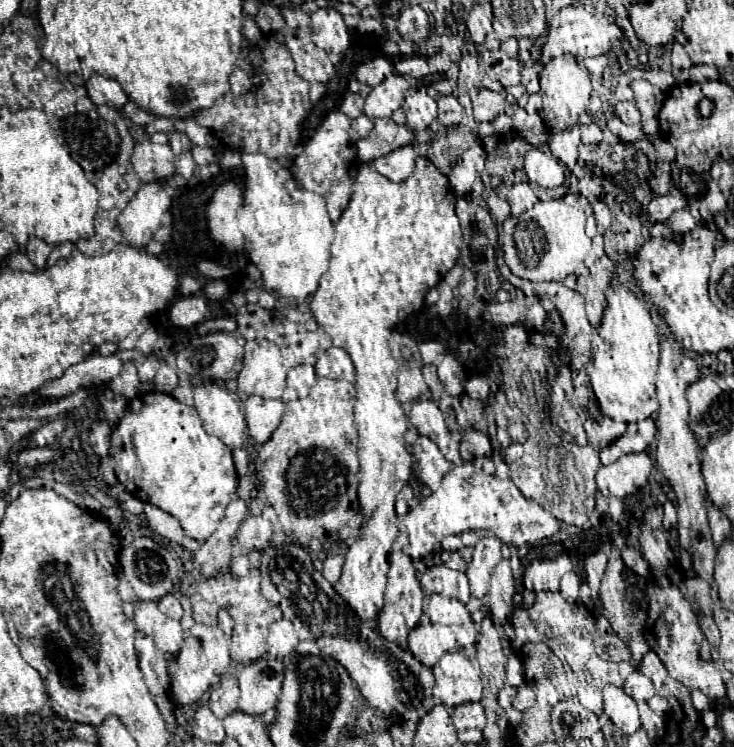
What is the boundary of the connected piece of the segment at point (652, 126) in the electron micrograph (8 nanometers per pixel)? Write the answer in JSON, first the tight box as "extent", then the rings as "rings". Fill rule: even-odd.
{"extent":[631,79,663,137],"rings":[[[639,79],[639,81],[633,81],[631,83],[631,89],[635,93],[635,101],[637,101],[637,107],[641,111],[641,129],[645,135],[649,137],[655,137],[657,135],[657,113],[659,113],[659,107],[663,103],[663,93],[659,87],[651,85],[649,81],[645,79]]]}

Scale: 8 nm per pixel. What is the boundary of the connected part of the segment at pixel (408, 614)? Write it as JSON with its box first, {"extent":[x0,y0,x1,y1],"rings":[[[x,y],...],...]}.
{"extent":[377,551,423,649],"rings":[[[391,551],[389,555],[389,571],[387,571],[387,587],[385,587],[385,605],[377,615],[377,629],[383,639],[391,639],[391,643],[399,643],[399,647],[407,649],[409,631],[419,625],[423,613],[423,589],[417,579],[415,563],[411,557],[401,551]]]}

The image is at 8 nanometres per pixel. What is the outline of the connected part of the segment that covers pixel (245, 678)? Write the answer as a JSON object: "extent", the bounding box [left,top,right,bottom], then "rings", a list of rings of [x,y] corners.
{"extent":[239,661,283,715],"rings":[[[255,661],[245,665],[239,675],[239,711],[247,715],[263,715],[277,705],[283,683],[283,663]]]}

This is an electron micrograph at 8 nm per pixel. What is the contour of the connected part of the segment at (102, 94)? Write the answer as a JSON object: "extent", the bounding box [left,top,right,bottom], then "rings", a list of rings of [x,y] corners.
{"extent":[85,75,127,109],"rings":[[[91,75],[85,83],[87,95],[95,105],[107,105],[113,109],[121,109],[127,101],[125,93],[113,79],[105,79],[101,75]]]}

